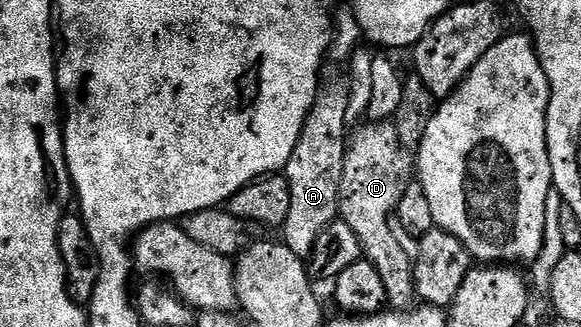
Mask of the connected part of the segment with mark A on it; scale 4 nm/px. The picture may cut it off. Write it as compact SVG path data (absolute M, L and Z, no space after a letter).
M330 69L326 70L325 80L320 84L319 93L305 119L301 139L297 139L297 147L293 147L293 155L285 170L289 183L289 219L285 219L281 227L281 240L293 255L304 259L310 258L321 231L339 217L341 175L349 144L347 108L351 105L351 93L342 71Z

